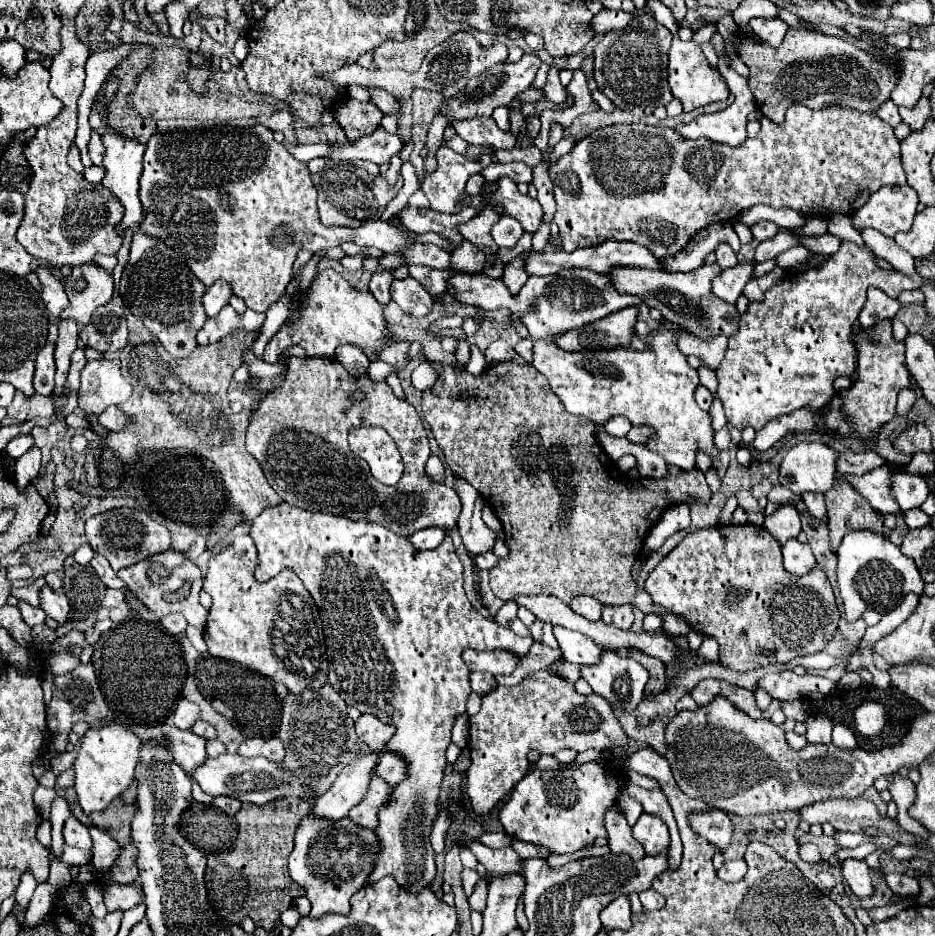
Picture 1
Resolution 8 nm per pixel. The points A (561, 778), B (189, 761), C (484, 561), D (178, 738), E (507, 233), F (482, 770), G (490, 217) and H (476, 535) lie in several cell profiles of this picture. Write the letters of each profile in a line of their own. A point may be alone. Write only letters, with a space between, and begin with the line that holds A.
A
B D
C
E
F
G
H

